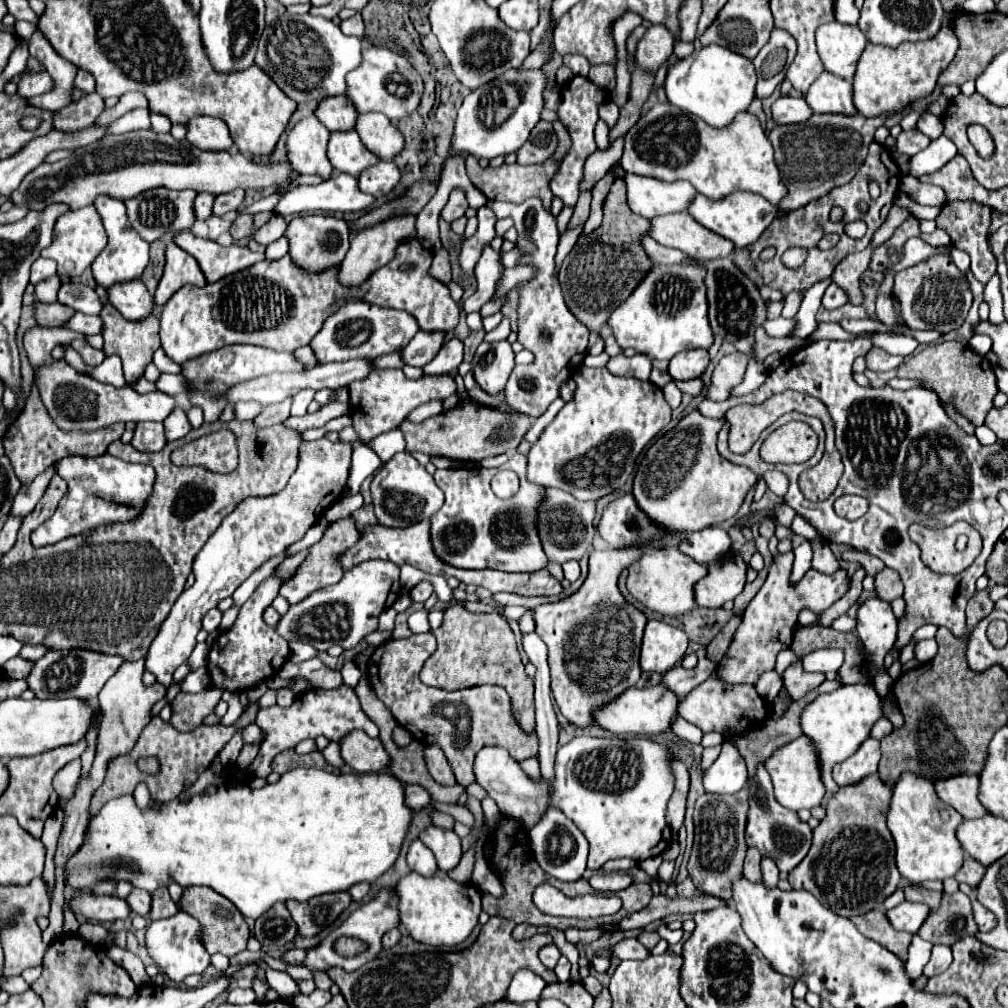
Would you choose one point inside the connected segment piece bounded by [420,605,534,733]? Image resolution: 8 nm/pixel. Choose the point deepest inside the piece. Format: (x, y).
(472, 649)

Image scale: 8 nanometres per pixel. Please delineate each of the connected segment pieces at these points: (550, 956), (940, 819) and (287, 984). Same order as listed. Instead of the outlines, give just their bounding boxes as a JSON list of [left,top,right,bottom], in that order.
[[538,943,560,969],[886,773,964,883],[266,969,298,999]]

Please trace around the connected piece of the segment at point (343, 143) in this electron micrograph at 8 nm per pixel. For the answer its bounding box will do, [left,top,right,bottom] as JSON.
[328,131,378,177]

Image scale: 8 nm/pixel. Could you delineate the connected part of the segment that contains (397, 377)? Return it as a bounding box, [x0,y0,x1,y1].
[348,369,456,441]

